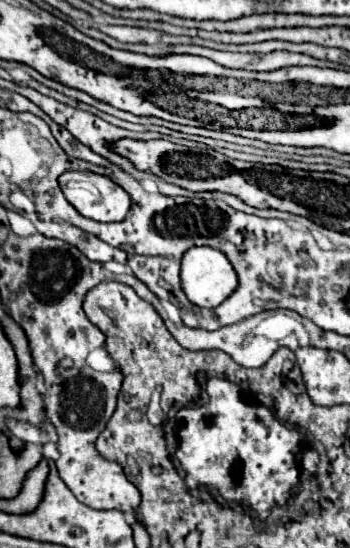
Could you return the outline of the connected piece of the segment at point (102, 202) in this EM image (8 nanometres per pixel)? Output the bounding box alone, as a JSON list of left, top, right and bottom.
[59,172,131,222]

